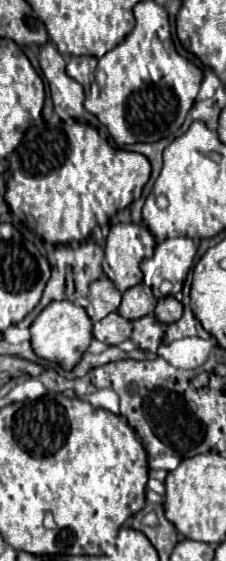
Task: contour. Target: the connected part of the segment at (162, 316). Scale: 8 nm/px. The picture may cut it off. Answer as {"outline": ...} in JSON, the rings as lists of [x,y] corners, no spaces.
{"outline":[[[173,295],[159,299],[159,303],[155,307],[155,317],[165,325],[175,323],[181,317],[181,313],[183,313],[183,305]]]}

